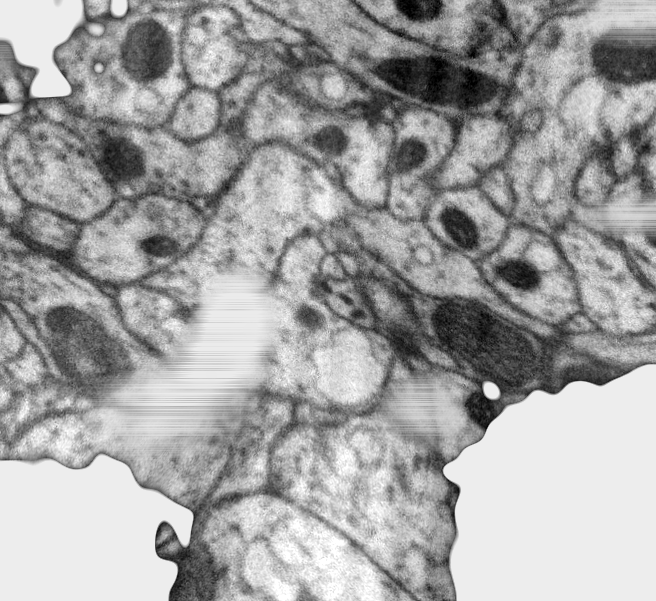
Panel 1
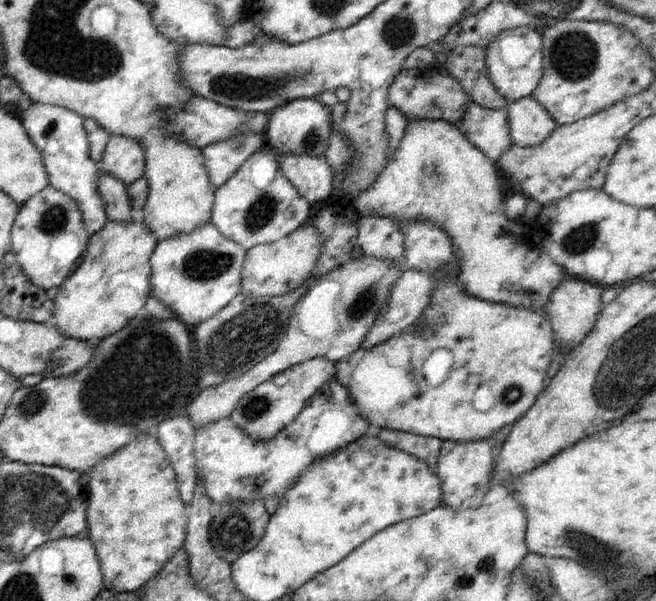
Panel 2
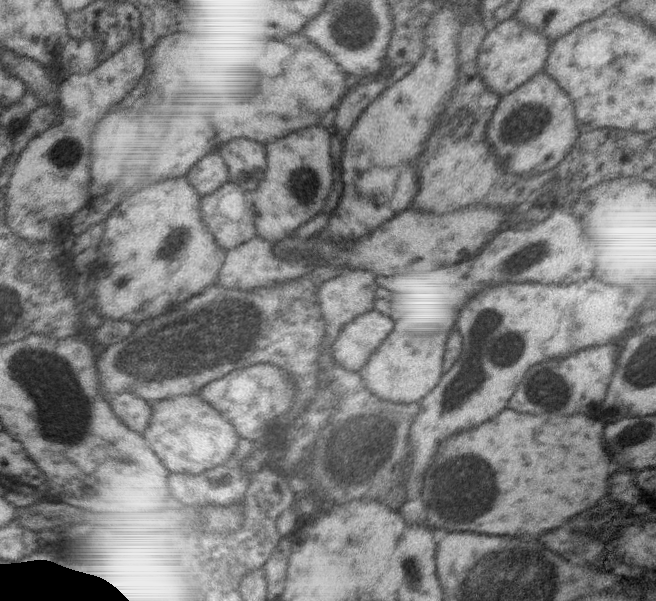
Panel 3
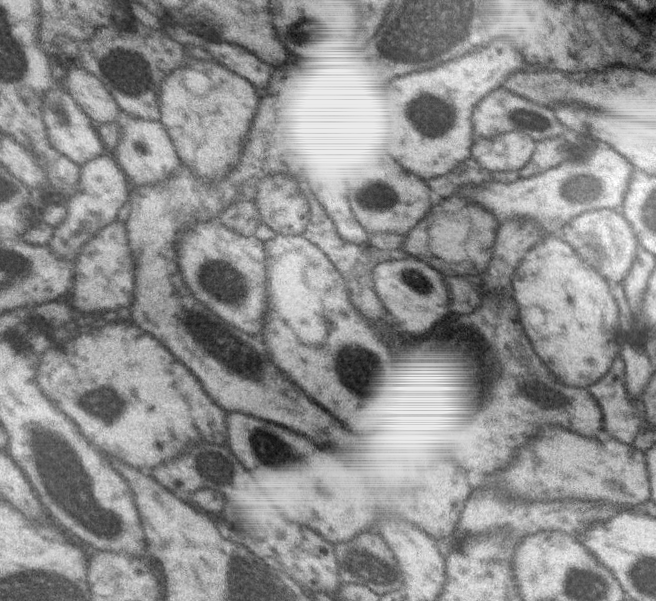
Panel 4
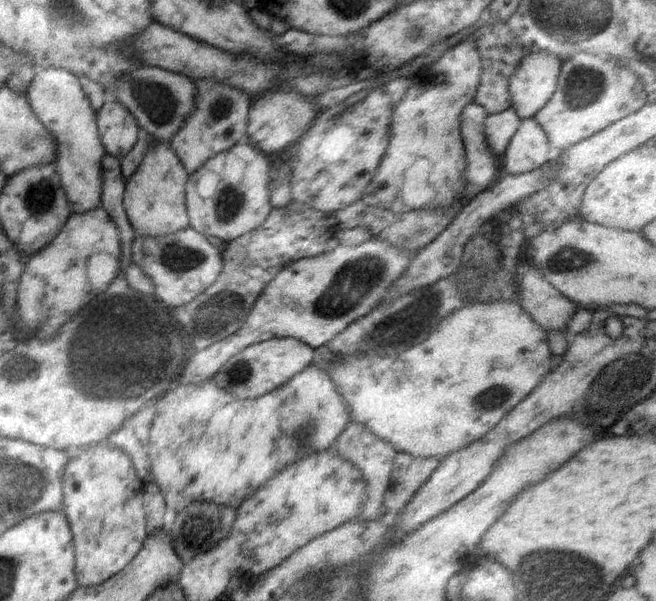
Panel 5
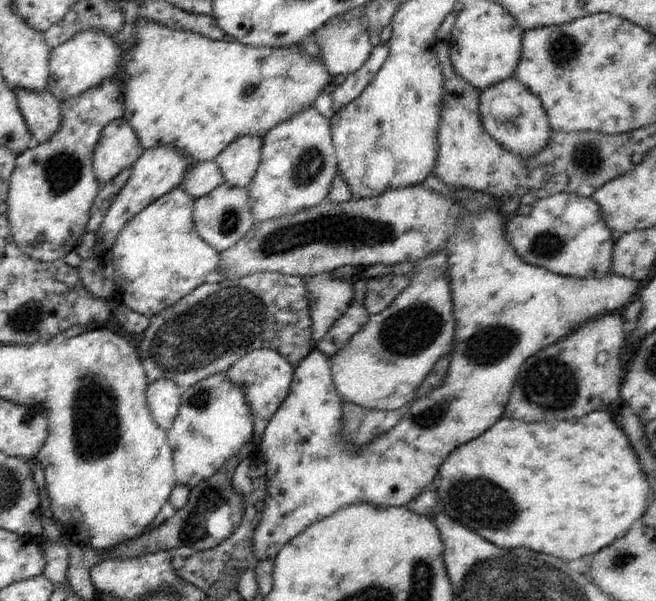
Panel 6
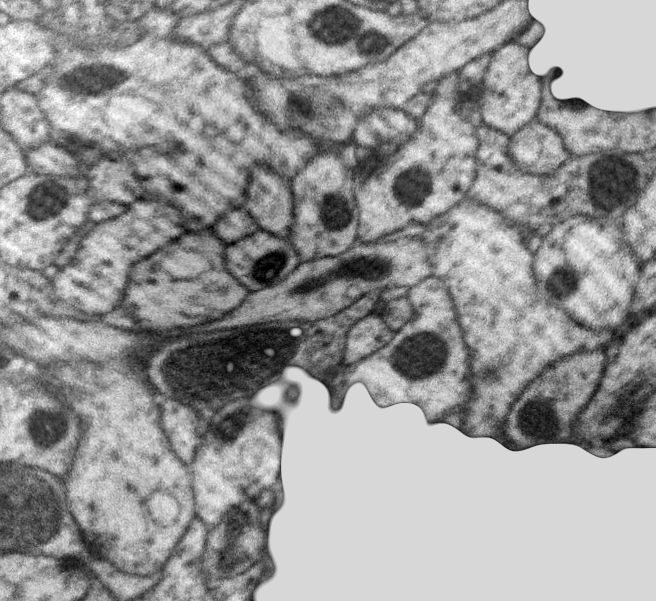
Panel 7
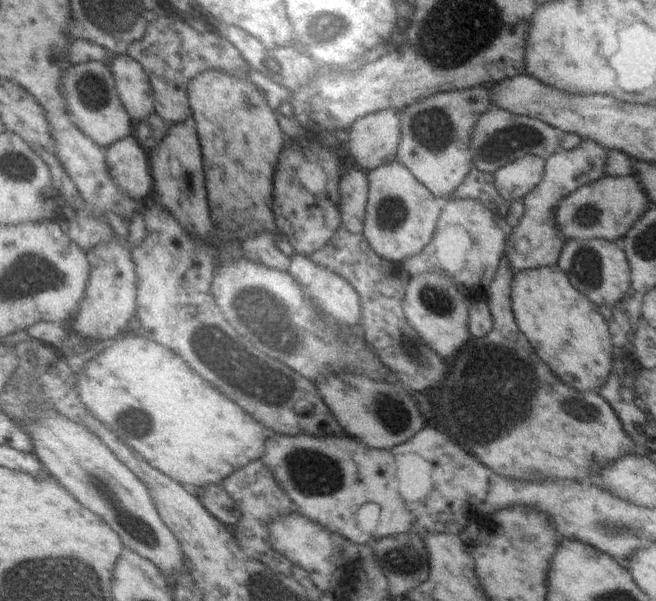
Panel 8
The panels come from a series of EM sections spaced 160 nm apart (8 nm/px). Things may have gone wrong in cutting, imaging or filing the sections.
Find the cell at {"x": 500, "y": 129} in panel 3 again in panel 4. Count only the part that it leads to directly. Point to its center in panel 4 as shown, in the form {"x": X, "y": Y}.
{"x": 103, "y": 186}

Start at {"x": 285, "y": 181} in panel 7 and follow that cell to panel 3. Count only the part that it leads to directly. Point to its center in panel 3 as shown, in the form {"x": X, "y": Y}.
{"x": 246, "y": 160}

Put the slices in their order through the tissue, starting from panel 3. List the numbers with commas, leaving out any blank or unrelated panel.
3, 6, 7, 1, 2, 5, 8, 4

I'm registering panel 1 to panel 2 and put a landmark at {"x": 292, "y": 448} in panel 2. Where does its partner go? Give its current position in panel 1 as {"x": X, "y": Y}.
{"x": 430, "y": 450}

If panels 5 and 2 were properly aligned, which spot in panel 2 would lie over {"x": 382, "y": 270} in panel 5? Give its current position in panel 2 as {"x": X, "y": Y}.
{"x": 413, "y": 268}

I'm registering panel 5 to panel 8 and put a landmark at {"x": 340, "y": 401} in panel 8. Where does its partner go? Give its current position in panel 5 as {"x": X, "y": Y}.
{"x": 302, "y": 349}

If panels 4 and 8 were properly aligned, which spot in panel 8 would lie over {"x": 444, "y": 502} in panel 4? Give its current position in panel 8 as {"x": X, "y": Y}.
{"x": 462, "y": 502}

